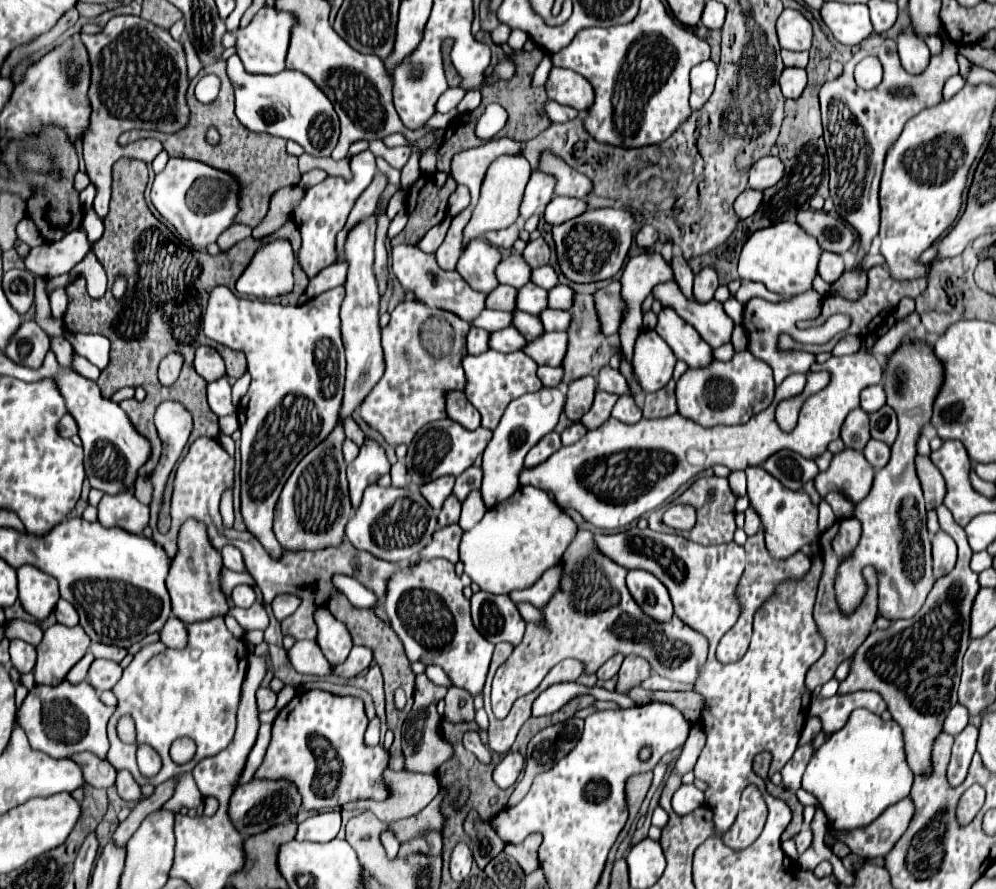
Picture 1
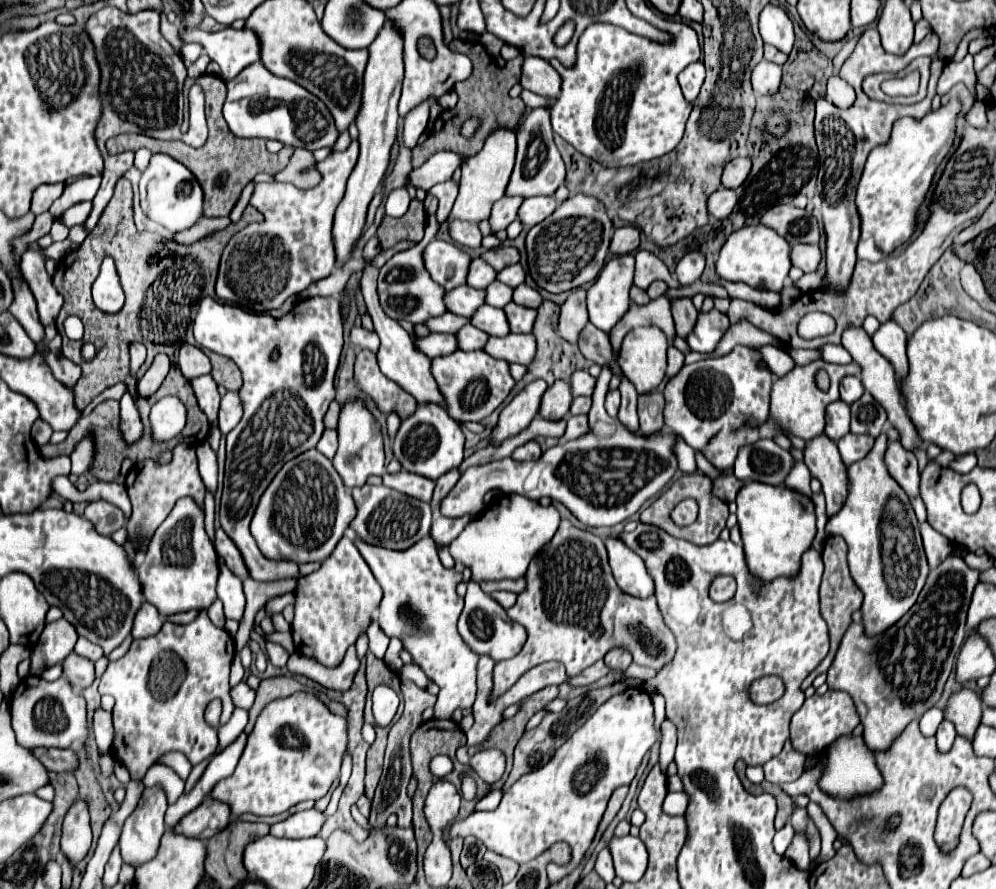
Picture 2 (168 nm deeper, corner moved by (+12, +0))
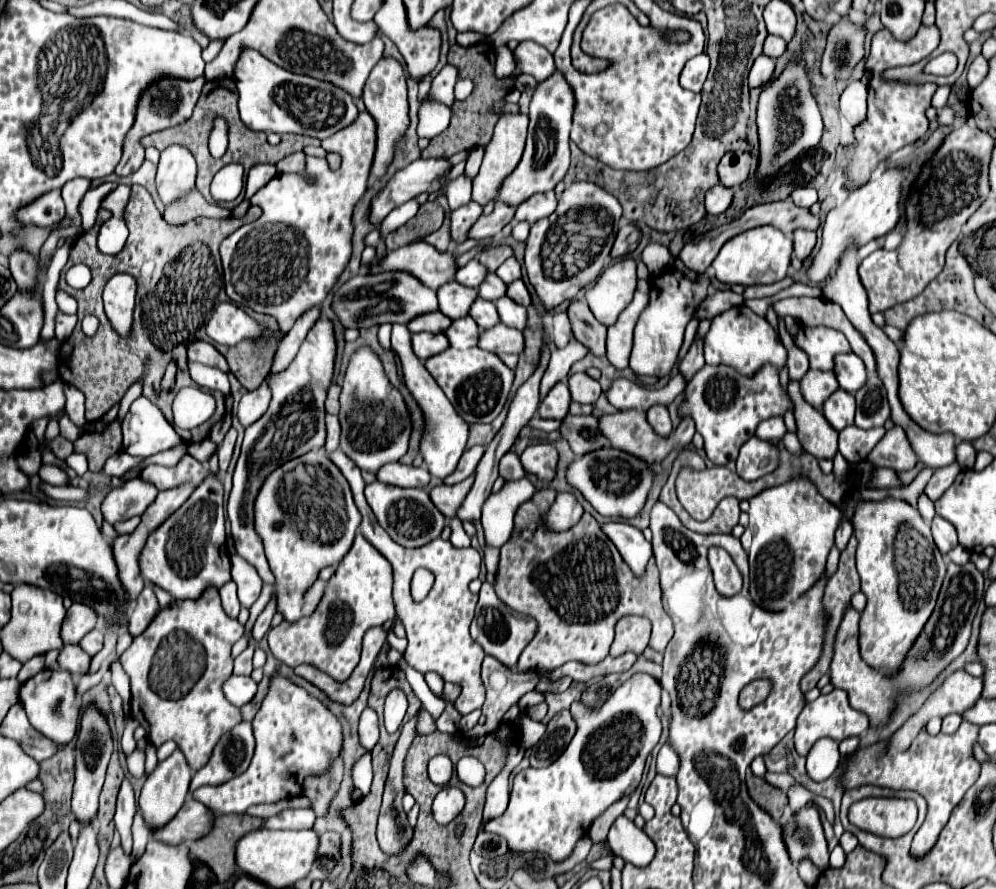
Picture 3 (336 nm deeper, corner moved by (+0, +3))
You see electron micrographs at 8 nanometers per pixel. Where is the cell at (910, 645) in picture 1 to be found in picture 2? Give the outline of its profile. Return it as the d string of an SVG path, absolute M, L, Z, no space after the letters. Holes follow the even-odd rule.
M948 556L948 560L944 560L938 568L930 570L926 586L918 596L918 602L908 614L900 618L900 622L896 622L896 626L888 628L876 638L868 638L862 630L862 624L856 622L852 622L844 632L836 658L828 670L828 688L844 690L852 696L856 712L860 716L860 724L864 726L862 738L870 750L888 748L894 736L898 736L914 718L922 716L928 708L932 708L934 702L940 698L944 682L952 672L954 656L966 636L966 612L972 598L972 590L978 584L978 576L980 570L970 568L958 556Z

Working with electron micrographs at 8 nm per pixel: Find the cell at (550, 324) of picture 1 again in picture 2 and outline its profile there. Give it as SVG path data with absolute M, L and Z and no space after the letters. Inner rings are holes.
M506 304L504 306L506 318L508 318L508 326L510 332L530 332L532 330L532 320L536 320L536 310L518 306L518 304Z

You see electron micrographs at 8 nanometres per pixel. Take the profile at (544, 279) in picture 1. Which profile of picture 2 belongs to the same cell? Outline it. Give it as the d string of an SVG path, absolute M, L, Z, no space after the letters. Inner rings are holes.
M510 264L506 268L502 268L498 274L496 274L496 280L500 280L502 284L508 284L512 288L516 288L518 284L524 282L524 270L520 264Z

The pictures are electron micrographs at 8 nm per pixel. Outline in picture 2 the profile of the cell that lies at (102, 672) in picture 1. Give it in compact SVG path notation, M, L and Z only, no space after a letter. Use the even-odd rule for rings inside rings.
M74 652L62 662L62 672L74 688L86 688L94 682L94 664L82 656L76 656Z

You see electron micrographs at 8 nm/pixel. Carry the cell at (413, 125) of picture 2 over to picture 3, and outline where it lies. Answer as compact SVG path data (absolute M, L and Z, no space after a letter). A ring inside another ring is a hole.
M446 65L434 79L432 79L432 87L428 91L428 99L442 103L446 107L452 109L454 105L454 85L458 81L458 71L452 65Z

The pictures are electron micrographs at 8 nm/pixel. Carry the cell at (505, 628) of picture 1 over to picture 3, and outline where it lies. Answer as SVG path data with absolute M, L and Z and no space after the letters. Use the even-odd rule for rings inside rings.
M482 583L482 589L478 595L480 595L480 601L476 607L476 617L470 627L470 635L474 641L478 641L482 645L486 655L500 659L506 667L514 667L520 653L528 645L528 641L532 641L532 637L536 635L536 619L516 613L508 605L504 605L498 599L498 595L494 593L494 587L490 583Z

